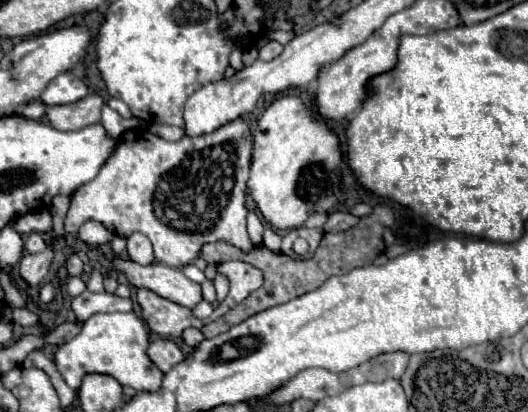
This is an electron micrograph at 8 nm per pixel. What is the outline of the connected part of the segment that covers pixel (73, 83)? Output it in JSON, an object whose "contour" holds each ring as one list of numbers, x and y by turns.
{"contour":[[64,72,64,76,56,76,52,84,42,92,40,102,46,106,60,106,60,104,72,104,78,102,88,94,88,86,82,78,74,76,72,72]]}

